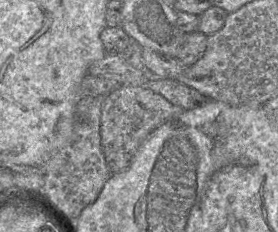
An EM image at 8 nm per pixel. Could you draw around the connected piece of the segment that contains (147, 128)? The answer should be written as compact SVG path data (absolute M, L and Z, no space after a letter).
M122 86L103 98L100 123L101 147L111 174L122 173L144 140L158 127L183 113L184 109L171 104L146 87Z

